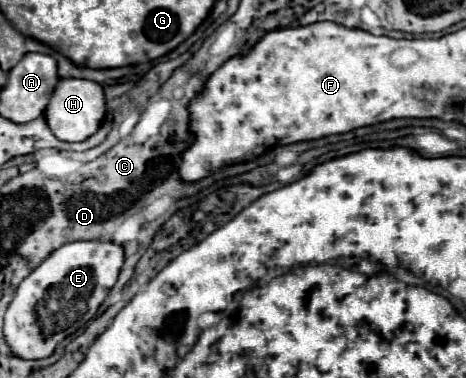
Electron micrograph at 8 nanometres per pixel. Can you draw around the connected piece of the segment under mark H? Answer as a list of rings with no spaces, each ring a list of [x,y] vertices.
[[[79,78],[59,80],[57,90],[53,92],[53,98],[49,100],[49,106],[45,110],[45,118],[47,118],[51,132],[59,140],[65,140],[65,142],[81,142],[93,136],[99,130],[103,116],[105,116],[103,88],[97,82],[79,80]]]

